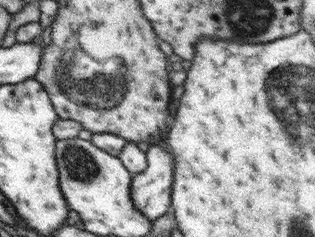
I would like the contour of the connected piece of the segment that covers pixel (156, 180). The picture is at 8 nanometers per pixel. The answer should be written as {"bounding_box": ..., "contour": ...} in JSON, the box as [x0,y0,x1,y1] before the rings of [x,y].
{"bounding_box":[130,146,174,221],"contour":[[[150,146],[147,151],[146,168],[132,178],[130,195],[134,207],[151,221],[160,218],[171,209],[172,182],[174,182],[174,155],[160,146]]]}

